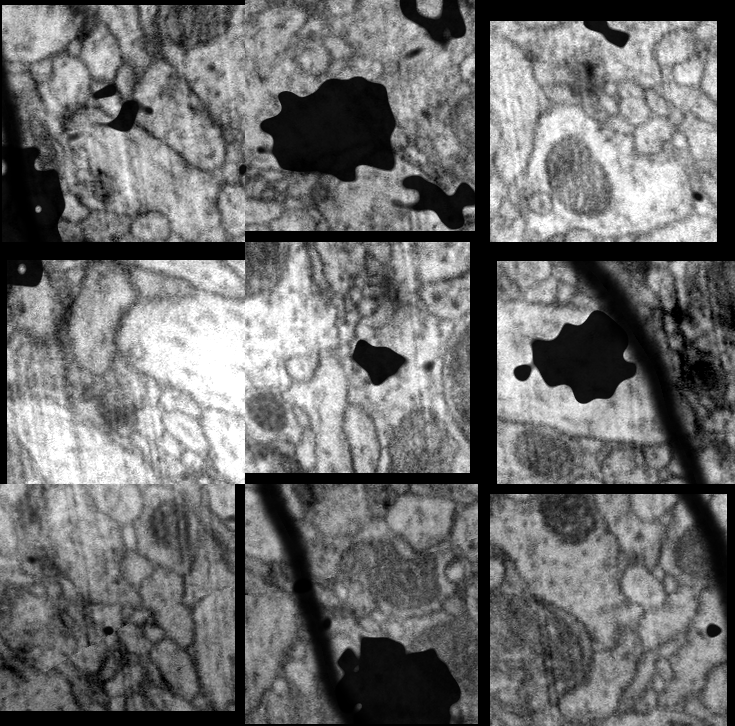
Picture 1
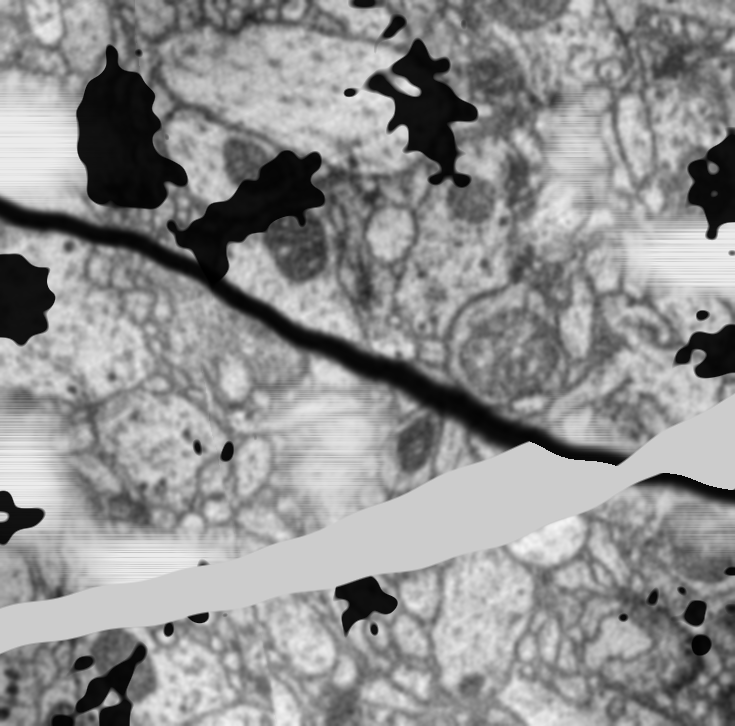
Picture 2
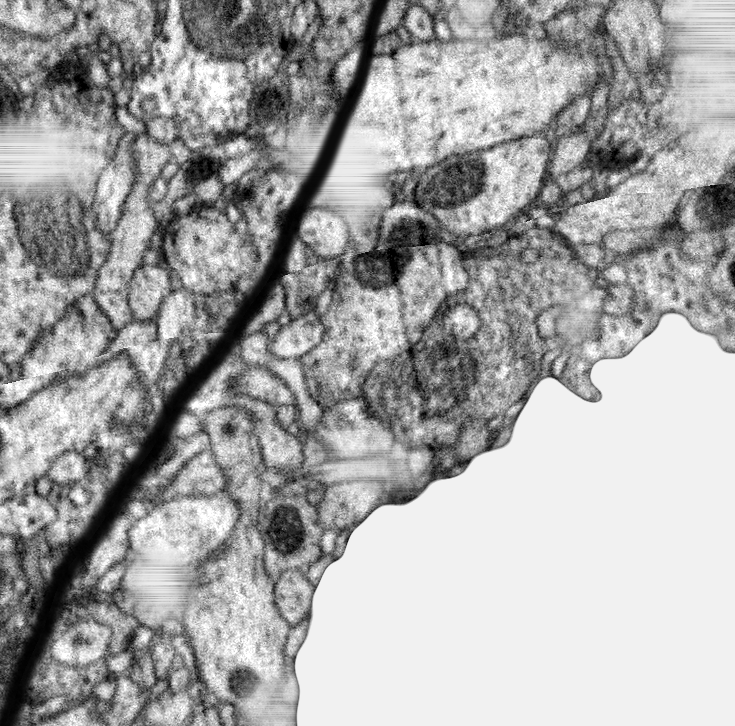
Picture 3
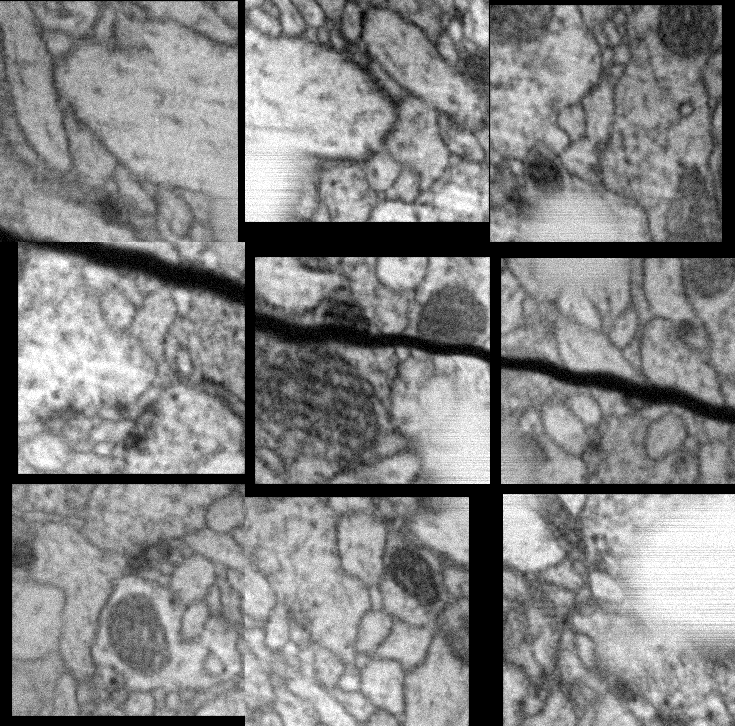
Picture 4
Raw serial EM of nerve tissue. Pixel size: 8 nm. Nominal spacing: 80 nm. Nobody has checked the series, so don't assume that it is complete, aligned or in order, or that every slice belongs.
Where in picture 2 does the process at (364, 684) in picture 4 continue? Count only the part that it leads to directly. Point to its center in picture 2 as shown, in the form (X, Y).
(410, 635)

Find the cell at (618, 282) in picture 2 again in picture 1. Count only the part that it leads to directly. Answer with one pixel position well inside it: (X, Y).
(101, 50)

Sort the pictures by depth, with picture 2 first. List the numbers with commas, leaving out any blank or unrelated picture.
2, 3, 1, 4

